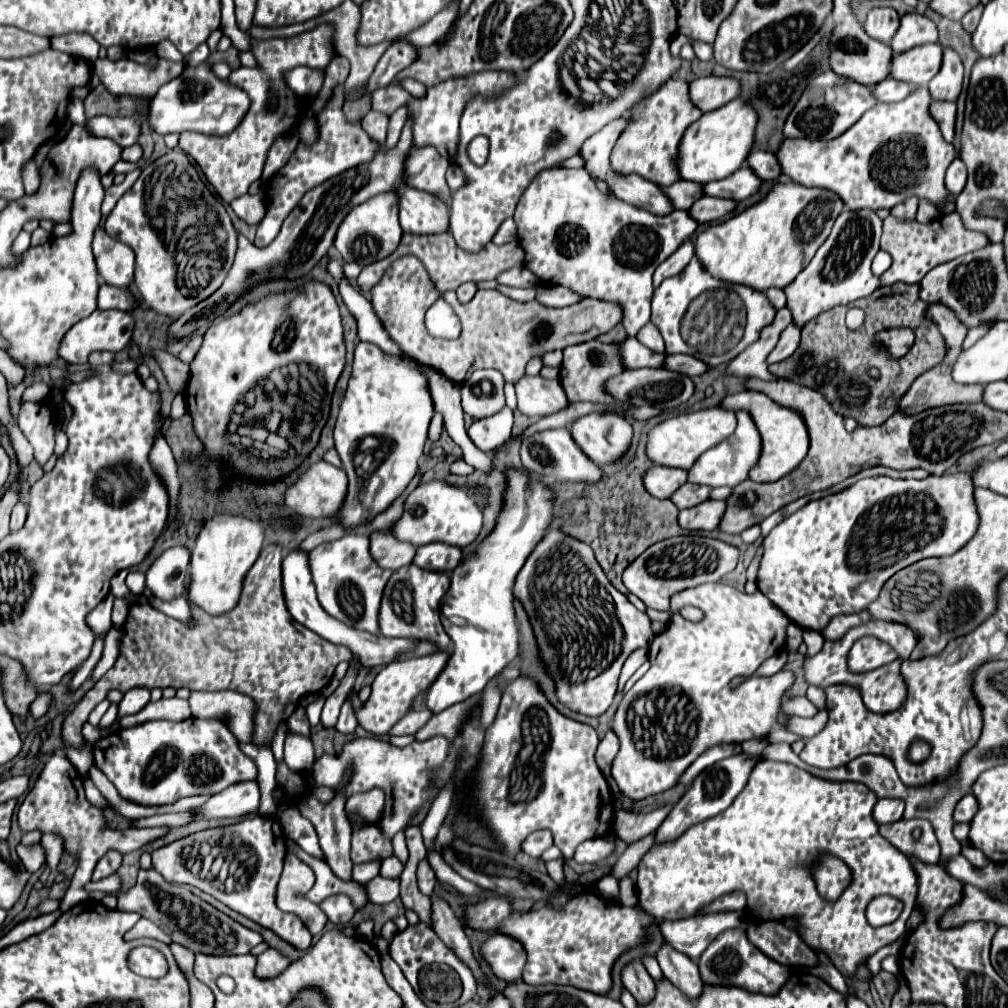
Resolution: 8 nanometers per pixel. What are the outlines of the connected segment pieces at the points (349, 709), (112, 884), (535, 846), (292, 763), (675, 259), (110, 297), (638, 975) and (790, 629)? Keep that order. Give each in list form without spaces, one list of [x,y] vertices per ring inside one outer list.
[[[353,694],[347,696],[347,700],[341,706],[341,714],[335,726],[339,732],[343,734],[353,734],[357,728],[357,718],[355,718],[355,710],[353,710]]]
[[[107,876],[103,880],[87,882],[85,884],[85,890],[87,892],[93,892],[93,890],[99,890],[99,892],[115,892],[117,888],[119,888],[119,878],[117,876]]]
[[[537,830],[533,834],[529,834],[523,842],[523,852],[533,856],[533,858],[539,858],[549,846],[553,844],[553,838],[551,838],[551,832],[547,830]]]
[[[289,732],[285,738],[285,764],[289,768],[301,768],[301,772],[309,772],[315,760],[313,742],[309,736]]]
[[[687,240],[665,262],[661,262],[657,266],[657,270],[653,274],[654,288],[657,288],[665,278],[671,278],[671,276],[681,274],[681,270],[689,264],[691,258],[693,258],[693,242]]]
[[[101,284],[97,296],[97,308],[100,310],[131,310],[137,306],[137,300],[127,288],[111,288]]]
[[[631,960],[627,966],[623,966],[621,972],[621,980],[623,986],[635,996],[637,1002],[647,1002],[651,1000],[651,996],[655,996],[655,986],[653,986],[653,978],[649,976],[649,972],[645,970],[645,966],[641,964],[641,960]]]
[[[790,623],[786,629],[787,651],[796,652],[803,642],[802,629],[794,623]]]

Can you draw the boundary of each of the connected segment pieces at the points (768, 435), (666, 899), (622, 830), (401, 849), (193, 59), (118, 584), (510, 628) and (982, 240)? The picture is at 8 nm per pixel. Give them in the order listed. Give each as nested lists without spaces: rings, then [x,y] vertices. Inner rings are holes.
[[[743,390],[739,394],[729,396],[729,400],[723,400],[723,408],[727,408],[727,410],[747,408],[747,412],[751,412],[751,416],[761,432],[763,452],[761,452],[759,464],[749,472],[749,478],[753,482],[775,482],[775,480],[783,478],[785,474],[789,474],[793,468],[797,468],[803,462],[803,458],[807,456],[809,434],[807,434],[807,426],[805,426],[805,420],[799,410],[781,406],[779,402],[771,400],[767,394],[753,392],[753,390]]]
[[[761,758],[754,766],[745,788],[727,810],[723,810],[709,820],[703,820],[701,824],[691,826],[677,840],[653,844],[649,848],[649,852],[641,858],[637,866],[639,902],[643,910],[647,910],[649,914],[657,918],[681,920],[681,918],[691,918],[699,914],[701,908],[709,906],[713,900],[717,900],[723,894],[729,894],[733,890],[743,890],[749,896],[749,902],[747,902],[749,920],[759,922],[767,918],[783,920],[787,916],[797,916],[801,922],[799,934],[813,950],[827,952],[833,964],[841,970],[845,978],[851,976],[851,972],[857,968],[855,976],[851,978],[871,982],[873,974],[869,972],[865,958],[875,954],[881,946],[895,942],[905,932],[905,922],[915,906],[917,892],[919,892],[919,880],[917,880],[911,860],[879,834],[879,824],[875,824],[875,818],[873,818],[875,804],[877,804],[877,796],[865,784],[831,782],[831,780],[811,776],[807,770],[801,770],[793,764]],[[847,818],[849,820],[859,818],[859,822],[847,824]],[[821,856],[825,858],[821,858],[821,862],[817,864],[815,880],[813,880],[811,864]],[[817,892],[827,902],[819,898]],[[881,894],[899,898],[903,902],[903,912],[895,922],[873,928],[865,918],[865,908],[875,896],[881,896]],[[757,906],[771,906],[771,912],[763,912]]]
[[[663,806],[649,814],[629,814],[629,812],[615,812],[614,825],[617,825],[617,836],[627,844],[647,836],[649,832],[657,830],[665,816],[671,812],[673,806]]]
[[[407,827],[399,831],[392,838],[392,845],[394,854],[401,860],[402,864],[405,865],[405,862],[408,858],[408,850],[405,842],[405,830]]]
[[[201,44],[191,54],[184,58],[184,64],[186,66],[195,67],[201,62],[205,61],[210,54],[210,50],[207,44]]]
[[[121,570],[119,574],[113,576],[113,580],[111,580],[111,594],[113,594],[115,598],[127,600],[129,604],[135,604],[135,602],[139,602],[139,596],[133,594],[133,592],[127,588],[127,584],[125,584],[127,572],[129,572],[129,570]]]
[[[485,540],[477,552],[463,558],[459,568],[451,574],[451,588],[443,598],[441,614],[447,620],[453,616],[461,618],[465,620],[465,626],[443,624],[453,640],[453,652],[447,670],[439,674],[427,692],[425,704],[431,712],[437,714],[473,694],[479,694],[489,678],[499,674],[517,658],[519,630],[513,610],[513,584],[533,548],[535,546],[487,546]]]
[[[959,212],[943,214],[931,224],[919,224],[917,220],[895,220],[893,216],[887,216],[883,222],[883,236],[881,236],[881,250],[889,252],[893,258],[893,264],[887,272],[881,274],[881,286],[891,286],[895,282],[915,284],[921,282],[921,278],[935,266],[945,264],[949,260],[955,260],[967,252],[979,250],[987,246],[989,240],[983,232],[973,232],[963,226],[963,220]]]

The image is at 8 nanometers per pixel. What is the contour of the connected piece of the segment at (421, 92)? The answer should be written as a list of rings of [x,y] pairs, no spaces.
[[[407,78],[407,80],[403,80],[403,82],[401,82],[401,86],[403,86],[403,88],[405,88],[413,98],[415,98],[415,96],[417,96],[417,98],[419,98],[419,96],[421,96],[421,98],[425,98],[427,88],[425,88],[423,84],[417,84],[417,82],[413,82],[411,78]]]

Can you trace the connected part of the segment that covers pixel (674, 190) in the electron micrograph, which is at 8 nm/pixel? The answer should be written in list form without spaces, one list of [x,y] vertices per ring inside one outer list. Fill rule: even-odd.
[[[679,180],[675,184],[671,184],[671,188],[661,188],[667,192],[667,196],[671,196],[671,200],[675,200],[675,208],[679,210],[687,210],[693,206],[693,202],[697,202],[699,198],[703,198],[703,184],[697,182],[689,182],[689,180]]]

